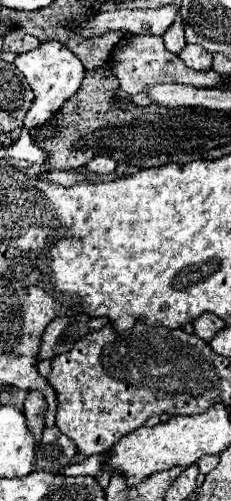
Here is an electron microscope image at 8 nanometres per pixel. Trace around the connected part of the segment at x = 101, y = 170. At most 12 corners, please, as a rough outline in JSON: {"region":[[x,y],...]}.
{"region":[[98,155],[88,165],[88,171],[110,175],[116,161],[108,155]]}

